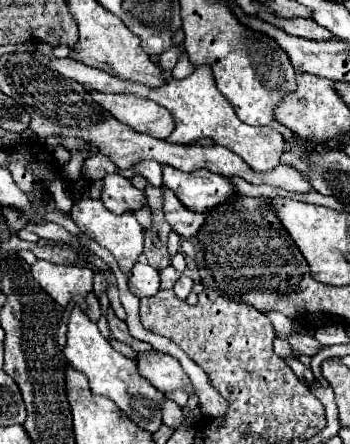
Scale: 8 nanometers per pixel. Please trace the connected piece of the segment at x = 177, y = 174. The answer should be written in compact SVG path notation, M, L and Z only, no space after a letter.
M163 165L163 185L169 187L179 197L179 201L195 213L207 213L217 203L223 203L225 199L235 195L229 179L207 169L185 173L175 167Z

